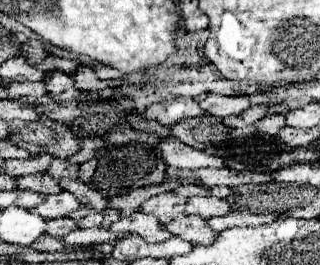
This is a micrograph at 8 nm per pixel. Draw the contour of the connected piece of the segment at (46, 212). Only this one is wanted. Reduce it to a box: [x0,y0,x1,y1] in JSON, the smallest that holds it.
[30,192,80,218]

